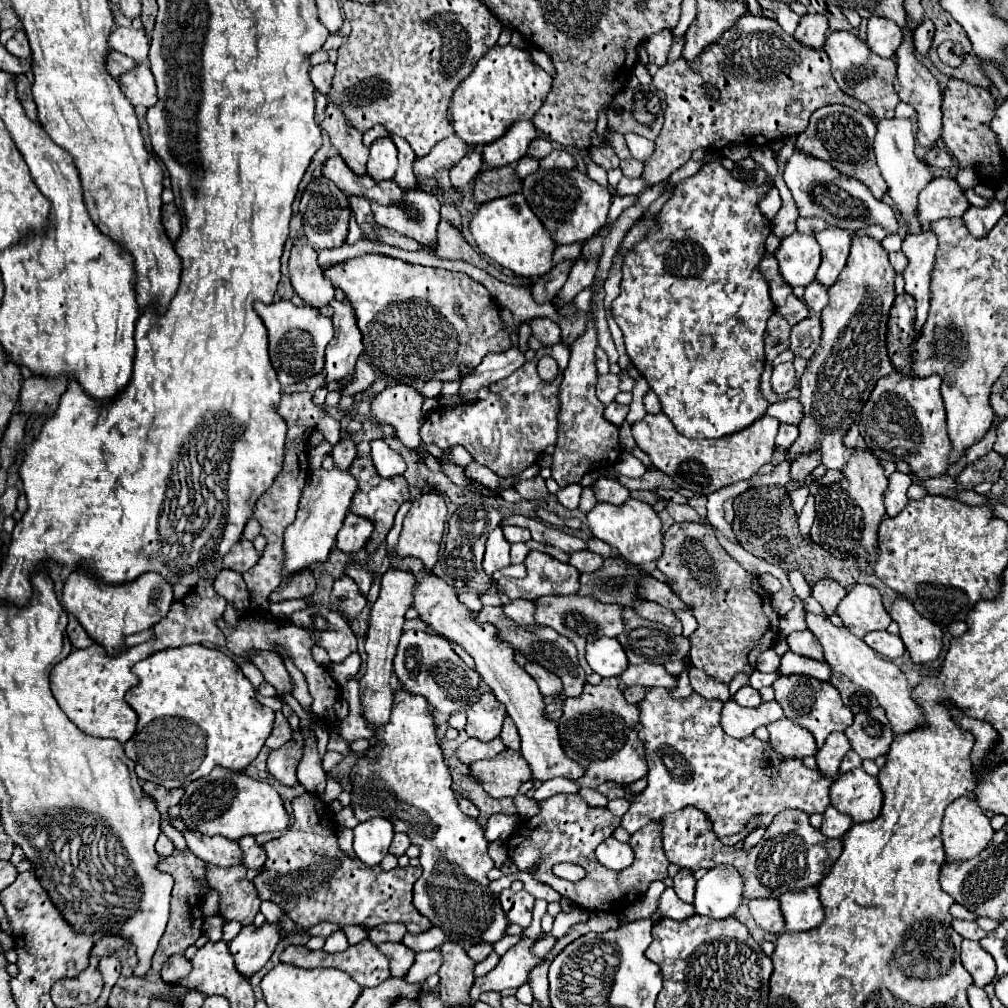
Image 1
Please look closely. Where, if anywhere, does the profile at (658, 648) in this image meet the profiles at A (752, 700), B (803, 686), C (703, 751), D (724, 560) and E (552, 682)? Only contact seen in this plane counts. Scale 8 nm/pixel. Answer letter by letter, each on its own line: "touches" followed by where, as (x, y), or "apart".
A: apart
B: apart
C: apart
D: touches (689, 649)
E: apart

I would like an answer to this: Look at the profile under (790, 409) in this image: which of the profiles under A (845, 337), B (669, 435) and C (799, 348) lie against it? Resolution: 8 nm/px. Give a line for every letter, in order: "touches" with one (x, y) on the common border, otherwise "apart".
A: touches (802, 411)
B: touches (774, 417)
C: apart

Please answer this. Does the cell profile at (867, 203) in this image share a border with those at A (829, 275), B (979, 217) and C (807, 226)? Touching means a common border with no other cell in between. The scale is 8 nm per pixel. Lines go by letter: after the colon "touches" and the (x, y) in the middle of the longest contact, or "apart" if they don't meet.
A: touches (845, 229)
B: apart
C: touches (814, 216)

